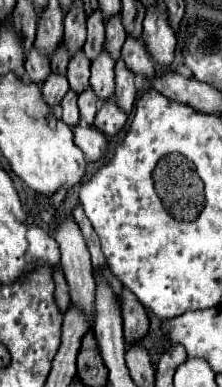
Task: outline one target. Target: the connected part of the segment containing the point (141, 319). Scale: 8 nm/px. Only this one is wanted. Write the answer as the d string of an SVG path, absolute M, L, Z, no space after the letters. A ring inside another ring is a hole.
M123 289L121 313L123 313L123 323L125 323L125 343L137 343L139 339L143 339L149 331L147 311L129 289Z

